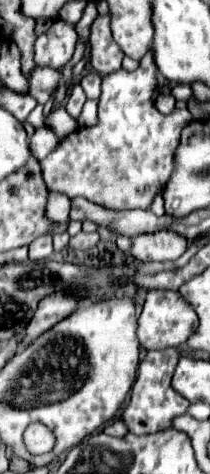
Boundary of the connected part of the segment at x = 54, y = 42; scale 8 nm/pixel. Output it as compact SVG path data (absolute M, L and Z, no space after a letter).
M55 20L47 32L43 32L35 42L35 64L47 68L63 68L71 58L77 42L77 32L73 24Z

